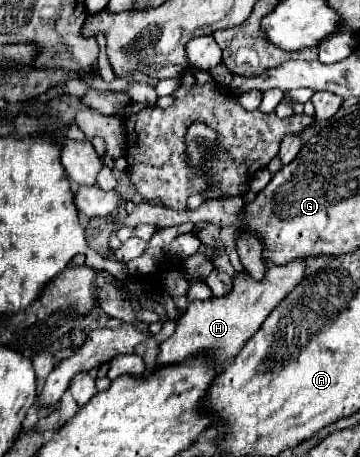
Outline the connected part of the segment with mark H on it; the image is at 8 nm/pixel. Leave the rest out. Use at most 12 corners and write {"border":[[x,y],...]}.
{"border":[[308,260],[246,270],[226,296],[192,300],[158,366],[234,358],[308,274]]}

